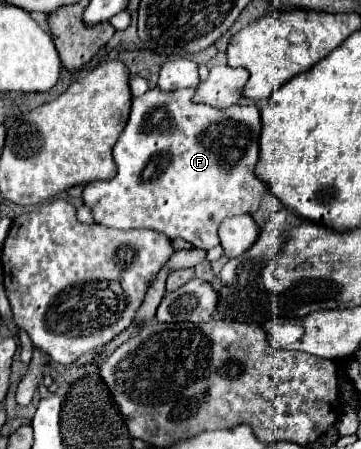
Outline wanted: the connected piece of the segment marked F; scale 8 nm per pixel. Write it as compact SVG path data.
M155 87L133 99L127 127L113 149L117 175L111 181L91 181L83 187L83 203L91 209L95 223L115 229L153 229L165 233L169 239L181 237L193 243L193 247L209 251L219 243L217 227L225 217L255 213L259 209L269 189L255 175L261 135L259 109L253 105L215 109L193 103L195 91L196 87L179 91L159 91Z

